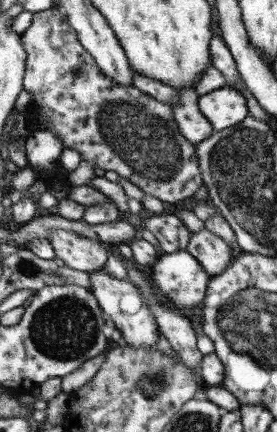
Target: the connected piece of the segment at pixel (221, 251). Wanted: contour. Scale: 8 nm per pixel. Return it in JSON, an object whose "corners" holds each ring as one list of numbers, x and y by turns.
{"corners":[[194,223,194,234,187,249,190,254,201,260,202,267,210,277,226,273,232,265,232,248,218,234,204,227,204,224]]}

